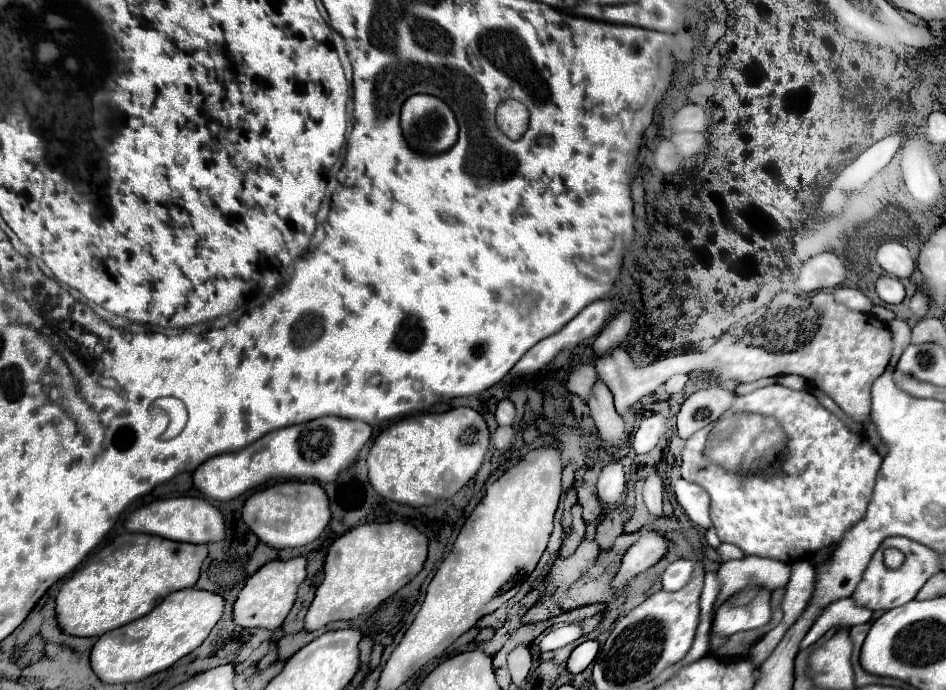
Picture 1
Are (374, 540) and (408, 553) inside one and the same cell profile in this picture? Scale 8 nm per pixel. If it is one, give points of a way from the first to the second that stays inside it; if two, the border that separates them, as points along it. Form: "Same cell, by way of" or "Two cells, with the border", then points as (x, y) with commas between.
Same cell, by way of (382, 550)

